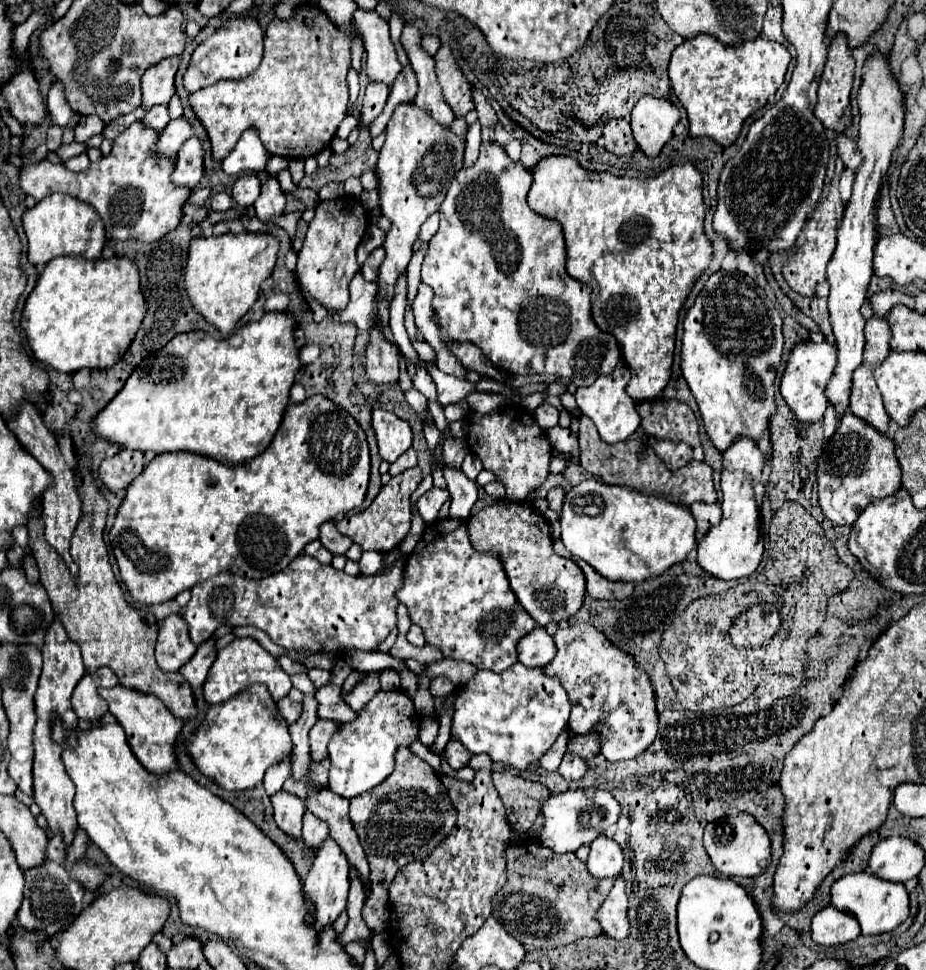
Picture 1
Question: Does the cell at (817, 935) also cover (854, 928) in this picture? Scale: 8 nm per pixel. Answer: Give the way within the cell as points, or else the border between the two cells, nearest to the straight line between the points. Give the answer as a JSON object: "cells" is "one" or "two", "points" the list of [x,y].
{"cells":"one","points":[[828,920],[848,921]]}

